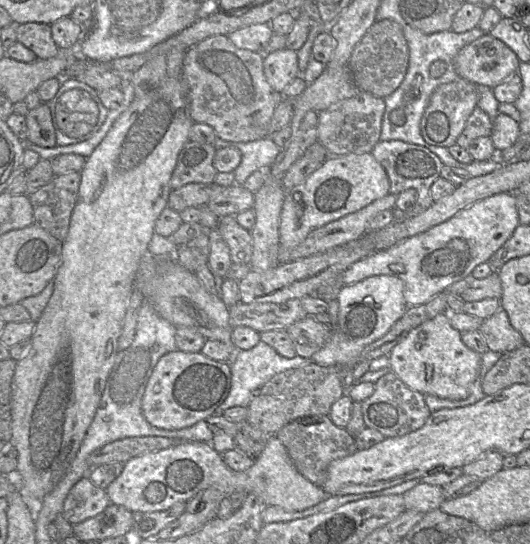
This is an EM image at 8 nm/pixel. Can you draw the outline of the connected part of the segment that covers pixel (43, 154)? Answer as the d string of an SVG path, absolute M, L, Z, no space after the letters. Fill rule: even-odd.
M114 72L122 77L121 89L124 94L122 107L116 110L108 110L99 98L99 91L86 83L73 77L62 79L61 86L49 102L53 127L56 133L57 146L43 148L30 142L24 142L25 148L36 152L41 159L50 160L62 154L79 154L86 159L93 153L95 148L104 139L114 121L134 100L134 87L131 82L131 74L134 72Z

